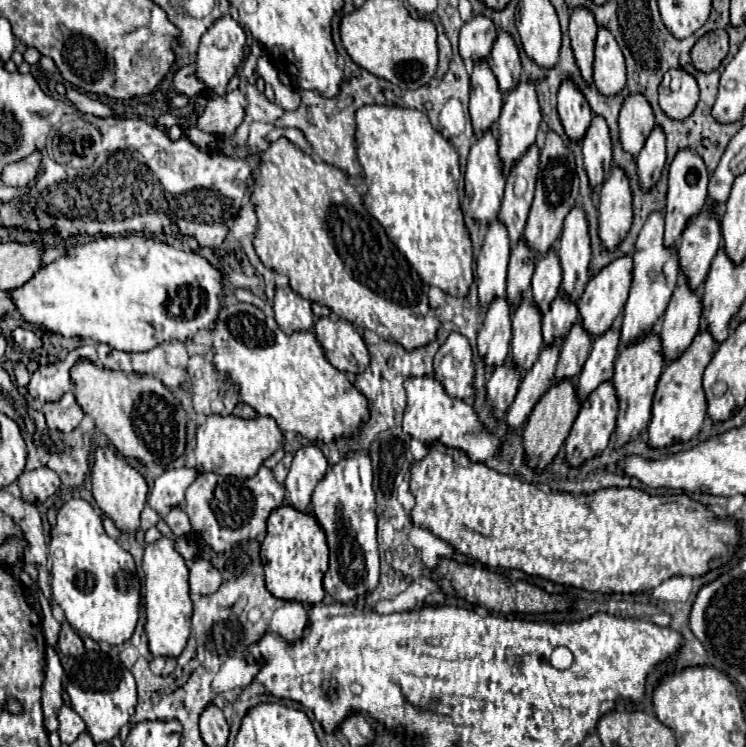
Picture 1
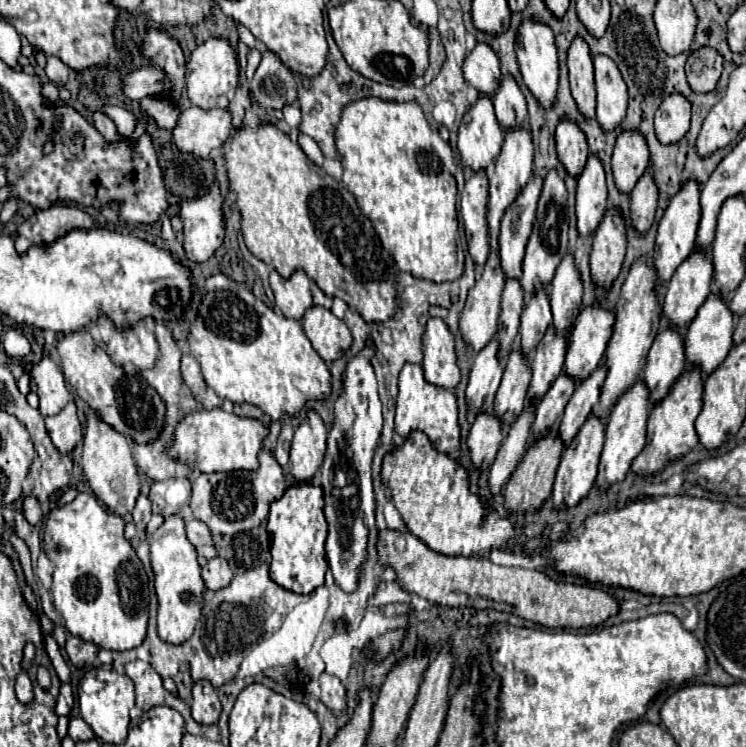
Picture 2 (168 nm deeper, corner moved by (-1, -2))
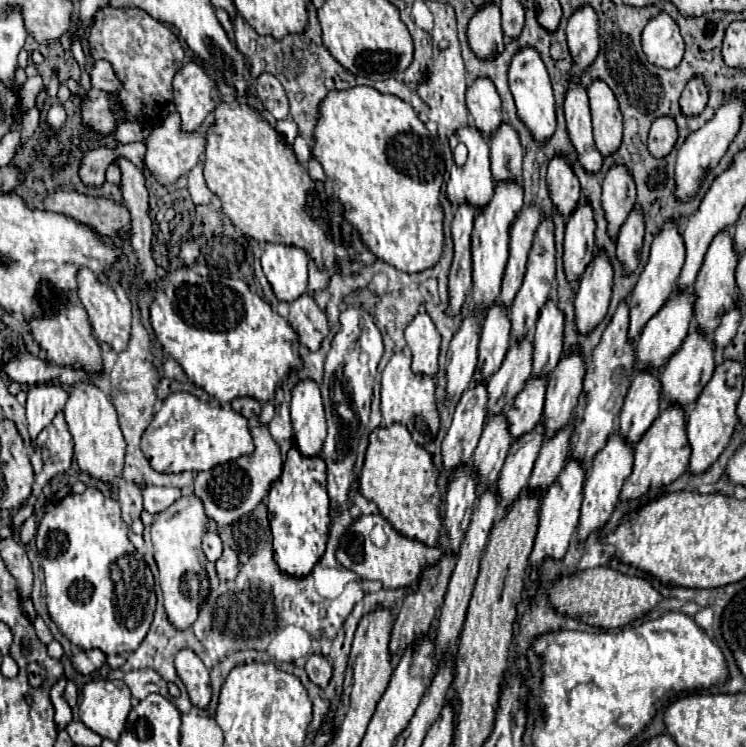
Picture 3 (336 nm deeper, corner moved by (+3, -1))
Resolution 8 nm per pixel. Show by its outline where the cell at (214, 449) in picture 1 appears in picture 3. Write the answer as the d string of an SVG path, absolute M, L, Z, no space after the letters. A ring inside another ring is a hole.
M189 392L171 394L141 438L141 450L157 472L201 472L253 452L247 420L227 408L201 402Z

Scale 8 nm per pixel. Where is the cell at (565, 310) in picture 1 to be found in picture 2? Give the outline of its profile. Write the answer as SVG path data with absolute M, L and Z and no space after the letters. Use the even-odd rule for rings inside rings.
M553 327L547 329L545 337L537 345L535 357L531 361L531 383L527 389L527 401L537 405L541 397L549 391L551 383L563 373L567 341Z

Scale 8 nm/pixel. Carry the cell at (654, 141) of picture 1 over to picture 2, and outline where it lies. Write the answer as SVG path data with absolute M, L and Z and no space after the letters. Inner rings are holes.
M647 171L631 193L631 225L637 235L645 235L655 219L657 209L657 187L653 183L653 173Z

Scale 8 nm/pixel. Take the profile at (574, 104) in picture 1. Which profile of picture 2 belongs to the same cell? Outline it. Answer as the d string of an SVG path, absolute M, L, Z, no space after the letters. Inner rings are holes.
M563 119L557 125L555 145L557 145L555 147L557 157L563 163L565 171L571 177L579 177L581 171L585 169L585 163L589 157L589 149L587 149L587 141L585 141L583 131L575 123Z

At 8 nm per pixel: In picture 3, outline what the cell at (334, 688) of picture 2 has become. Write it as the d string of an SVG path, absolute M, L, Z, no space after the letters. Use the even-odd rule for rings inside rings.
M311 656L305 664L305 672L309 676L309 680L313 684L317 684L319 688L327 688L329 682L331 682L331 676L333 676L333 668L331 664L323 658L323 656Z

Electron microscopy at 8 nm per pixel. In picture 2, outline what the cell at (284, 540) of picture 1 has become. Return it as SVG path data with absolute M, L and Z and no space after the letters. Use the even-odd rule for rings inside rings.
M291 485L281 499L273 501L267 531L271 535L271 579L281 587L293 593L311 593L325 583L325 539L327 539L327 521L323 515L323 497L321 487L309 485Z

